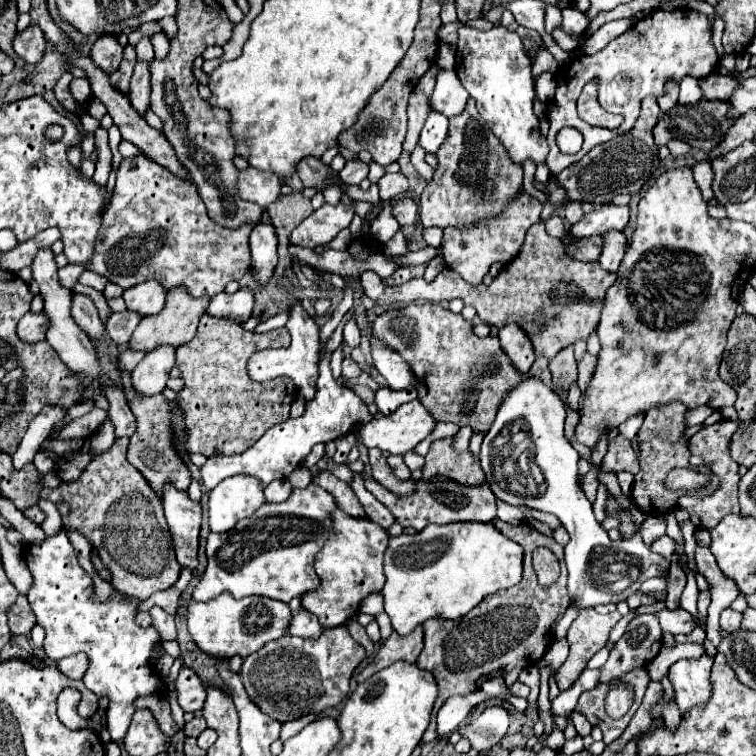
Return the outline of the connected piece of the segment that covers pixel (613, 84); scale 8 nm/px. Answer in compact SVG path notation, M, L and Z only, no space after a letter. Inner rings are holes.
M676 9L672 13L654 11L652 15L646 15L644 19L640 19L632 29L628 29L620 37L612 39L602 51L598 51L594 55L582 55L572 65L568 63L556 75L558 89L556 89L554 101L548 105L550 155L548 155L546 163L550 167L550 173L558 175L562 169L566 169L568 165L582 159L582 155L586 155L586 151L590 151L590 147L594 147L598 143L606 143L616 135L628 133L640 115L642 99L648 95L660 97L666 89L668 79L672 79L676 83L680 83L686 75L702 79L702 77L710 75L716 69L716 65L718 65L718 53L710 39L708 17L702 13L690 11L690 9ZM590 79L598 79L598 83L600 83L600 87L598 87L600 105L610 113L624 115L624 123L618 129L592 127L576 115L576 99L578 99L582 87ZM562 127L574 127L584 135L584 147L576 155L560 153L560 149L556 145L556 133Z

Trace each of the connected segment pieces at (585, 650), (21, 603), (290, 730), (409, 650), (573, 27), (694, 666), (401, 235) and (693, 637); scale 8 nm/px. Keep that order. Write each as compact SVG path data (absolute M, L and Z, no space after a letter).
M584 609L580 612L580 617L572 621L568 629L570 655L554 675L560 691L568 689L580 677L588 659L604 647L612 627L620 621L620 617L622 615L618 611L598 615L594 609Z
M20 595L14 607L8 611L8 625L14 635L28 635L32 627L36 625L34 613L30 611L30 605L26 603L26 595Z
M306 715L306 717L302 717L302 719L296 719L296 721L290 721L290 723L284 723L282 725L282 733L280 733L280 739L282 741L288 741L290 737L294 737L302 727L306 727L312 719L316 719L318 715Z
M418 625L406 637L396 635L396 631L392 631L392 635L382 643L382 647L376 653L376 657L372 659L372 663L368 663L358 673L358 683L366 681L374 673L378 673L380 669L384 669L384 667L388 667L388 665L392 665L396 661L416 661L422 649L424 649L424 631L422 631L422 625Z
M568 7L562 10L562 24L564 31L570 34L583 33L588 27L586 15L576 7Z
M702 655L700 659L680 659L670 667L670 681L674 683L676 703L682 715L692 707L704 707L712 699L712 661L712 657Z
M398 229L396 235L394 235L390 241L386 241L384 247L386 247L386 253L390 253L390 255L406 253L406 251L408 251L408 237L406 237L404 229Z
M696 626L694 630L688 635L675 635L674 639L678 643L697 643L701 644L706 639L706 632L699 626Z

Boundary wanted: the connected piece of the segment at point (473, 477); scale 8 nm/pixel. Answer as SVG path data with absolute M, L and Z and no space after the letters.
M440 439L434 441L424 463L424 479L430 479L434 475L446 475L458 483L482 483L484 473L480 467L480 461L474 459L470 453L456 455L450 449L452 439Z

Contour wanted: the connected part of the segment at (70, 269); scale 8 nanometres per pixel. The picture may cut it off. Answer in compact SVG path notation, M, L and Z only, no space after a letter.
M68 265L68 267L62 267L62 269L58 269L58 277L60 277L60 283L64 285L64 287L74 287L76 285L76 281L78 281L78 277L82 275L82 271L84 271L86 267L78 267L78 265Z

